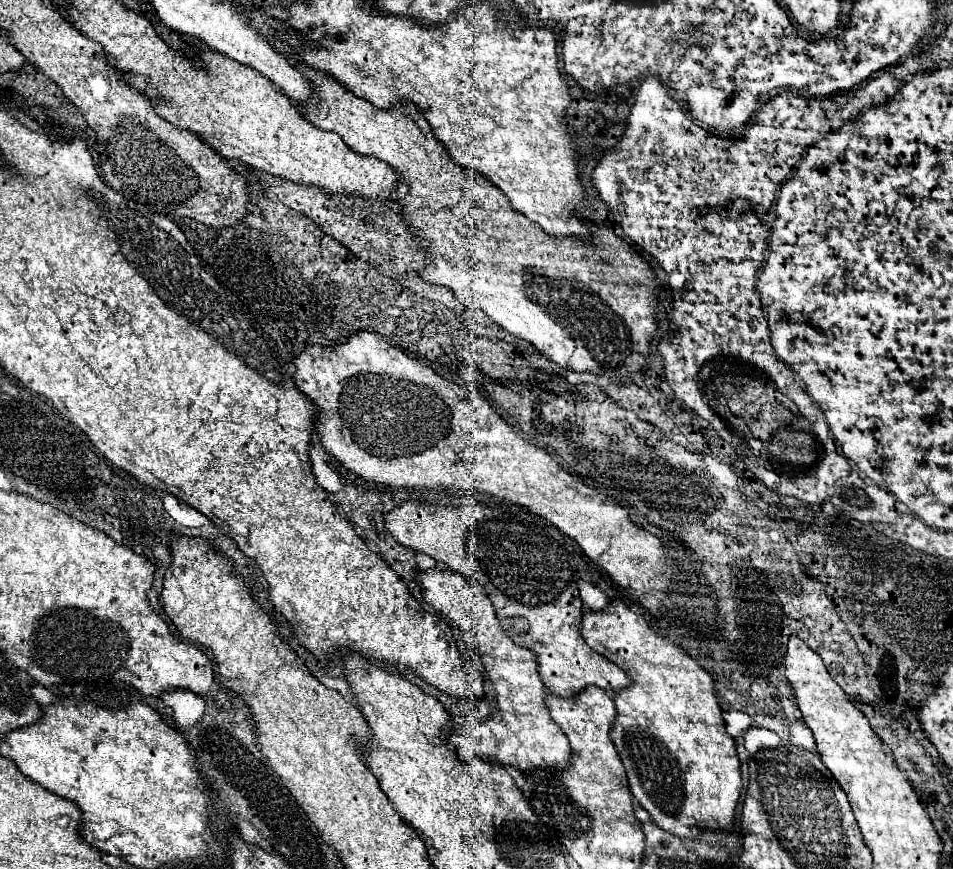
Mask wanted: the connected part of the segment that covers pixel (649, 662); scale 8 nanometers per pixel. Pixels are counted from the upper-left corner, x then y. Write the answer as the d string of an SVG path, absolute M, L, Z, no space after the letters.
M610 599L602 611L582 611L580 631L586 643L612 663L616 663L630 679L630 687L614 691L616 719L610 727L612 741L626 769L632 795L650 813L652 821L676 837L692 839L702 827L730 829L734 809L742 791L740 761L734 739L724 729L722 709L716 701L714 681L680 645L658 637L644 617L630 611L620 599Z

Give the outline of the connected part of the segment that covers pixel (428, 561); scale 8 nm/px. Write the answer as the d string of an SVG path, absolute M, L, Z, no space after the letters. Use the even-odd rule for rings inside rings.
M414 551L414 559L416 559L416 567L418 571L428 571L428 569L436 569L436 561L426 554Z

